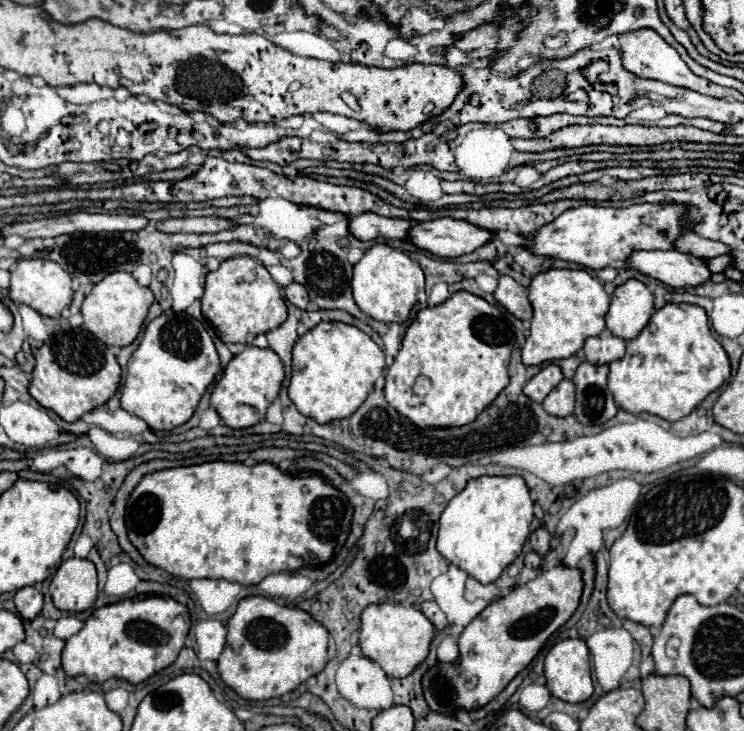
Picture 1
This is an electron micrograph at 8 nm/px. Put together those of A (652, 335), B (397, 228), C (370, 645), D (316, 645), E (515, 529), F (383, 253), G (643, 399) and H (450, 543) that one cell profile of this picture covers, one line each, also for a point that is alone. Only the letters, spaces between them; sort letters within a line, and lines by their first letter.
A G
B
C
D
E H
F

